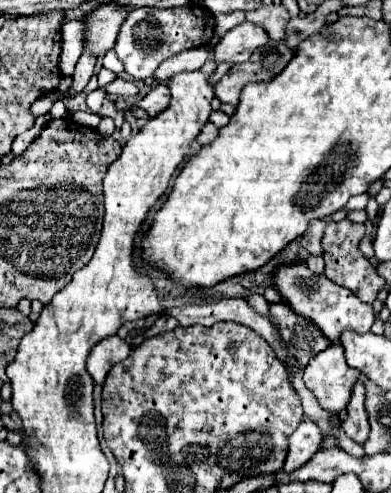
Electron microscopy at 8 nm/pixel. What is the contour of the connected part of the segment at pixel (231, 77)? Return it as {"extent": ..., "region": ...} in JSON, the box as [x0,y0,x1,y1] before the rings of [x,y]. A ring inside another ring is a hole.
{"extent":[215,40,293,106],"region":[[[269,40],[265,46],[261,46],[261,50],[255,50],[247,62],[235,64],[227,70],[227,74],[215,84],[215,96],[223,104],[237,106],[245,84],[271,80],[287,66],[291,58],[293,50],[289,50],[285,42]]]}

